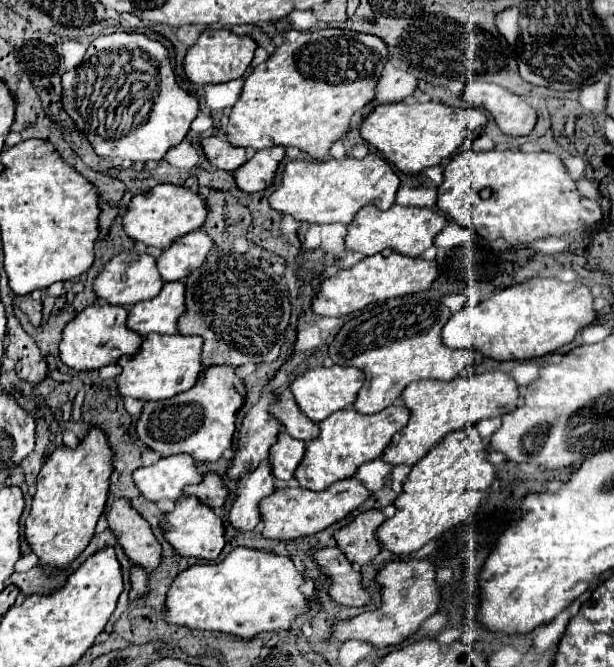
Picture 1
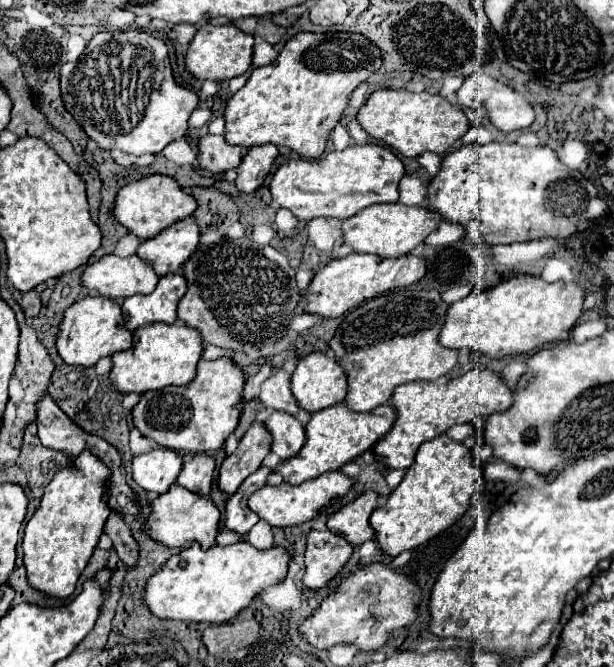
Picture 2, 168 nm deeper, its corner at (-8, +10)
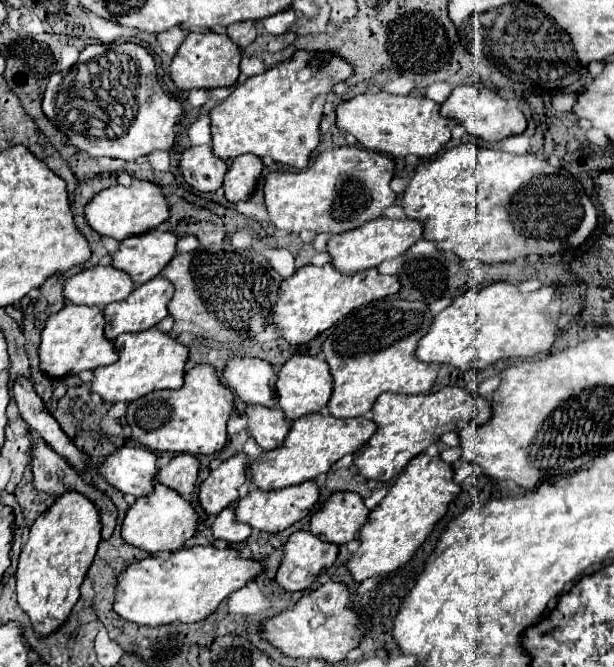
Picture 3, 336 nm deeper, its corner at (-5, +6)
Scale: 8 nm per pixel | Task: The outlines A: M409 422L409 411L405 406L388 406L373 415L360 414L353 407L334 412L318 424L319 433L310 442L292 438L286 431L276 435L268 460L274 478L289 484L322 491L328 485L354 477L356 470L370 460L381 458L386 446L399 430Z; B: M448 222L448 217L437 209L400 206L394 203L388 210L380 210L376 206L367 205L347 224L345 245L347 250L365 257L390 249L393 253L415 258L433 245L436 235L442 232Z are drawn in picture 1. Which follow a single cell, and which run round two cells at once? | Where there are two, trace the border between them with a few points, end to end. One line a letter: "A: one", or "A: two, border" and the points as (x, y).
A: two, border (306, 442), (303, 456), (294, 470), (293, 481)
B: one

